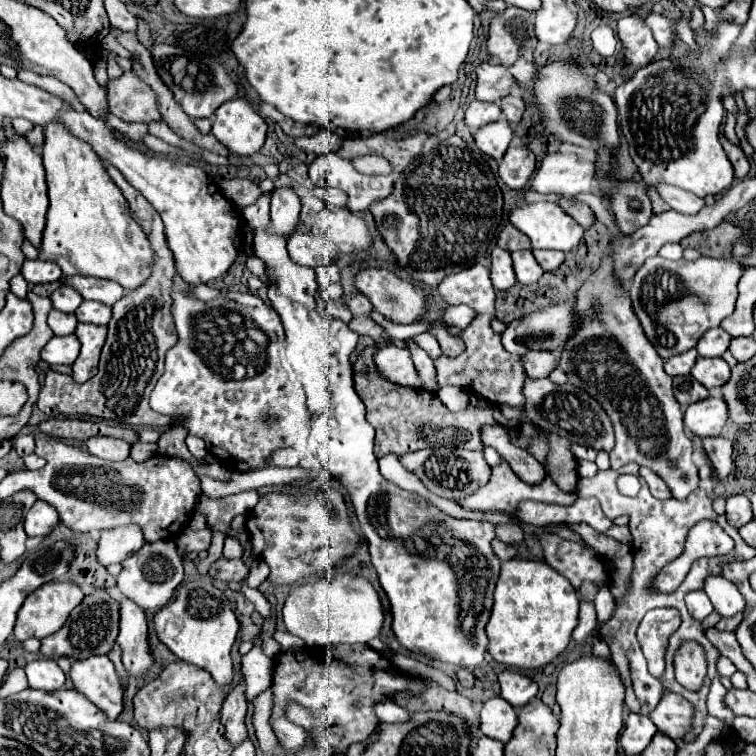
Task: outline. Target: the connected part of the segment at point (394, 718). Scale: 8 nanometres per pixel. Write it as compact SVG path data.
M385 700L375 706L375 714L381 722L409 722L409 712L397 706L393 700Z

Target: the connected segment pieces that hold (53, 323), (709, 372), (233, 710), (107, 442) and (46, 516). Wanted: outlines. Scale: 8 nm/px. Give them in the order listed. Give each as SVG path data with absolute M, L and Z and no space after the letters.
M53 308L53 310L49 312L47 324L49 324L49 328L51 328L57 336L65 336L65 334L73 334L73 332L75 332L77 318L75 318L75 314L67 314L67 312L61 312L61 310L55 310L55 308Z
M699 356L691 374L705 388L719 388L729 380L731 370L723 358L701 358Z
M245 684L235 686L223 706L221 706L221 722L225 726L225 738L229 744L235 748L243 738L247 738L247 728L245 728L245 712L247 712L247 698L245 698Z
M95 436L95 438L87 440L87 450L97 458L121 462L121 460L129 458L131 444L117 440L117 438L111 438L111 436Z
M37 500L27 512L23 526L27 536L47 536L57 526L57 522L59 522L57 510L47 502Z

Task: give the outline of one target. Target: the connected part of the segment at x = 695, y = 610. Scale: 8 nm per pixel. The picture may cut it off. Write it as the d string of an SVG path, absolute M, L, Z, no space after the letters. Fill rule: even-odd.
M703 590L689 592L687 598L685 598L685 604L687 604L689 614L699 622L713 612L713 606L711 606L711 602L709 602L709 598L707 598L707 594Z

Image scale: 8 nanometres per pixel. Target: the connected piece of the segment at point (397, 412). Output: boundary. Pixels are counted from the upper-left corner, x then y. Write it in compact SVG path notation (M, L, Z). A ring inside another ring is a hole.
M369 346L367 352L359 354L357 362L353 364L353 370L355 370L355 390L367 408L365 418L377 432L375 436L377 458L385 454L403 456L407 452L415 452L429 446L457 446L471 450L485 448L485 444L481 442L481 428L485 424L495 424L491 408L467 406L461 412L449 412L433 392L391 384L379 376L377 366L373 362L375 352L377 346Z

